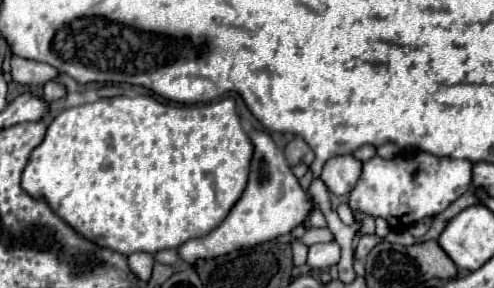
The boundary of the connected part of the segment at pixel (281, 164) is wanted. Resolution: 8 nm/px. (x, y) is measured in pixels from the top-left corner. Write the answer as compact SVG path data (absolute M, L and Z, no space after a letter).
M252 129L250 139L254 143L254 157L252 157L248 187L242 199L232 207L230 215L224 219L224 223L218 229L214 229L210 235L202 239L190 239L188 243L184 243L178 249L180 259L194 263L196 259L208 259L208 257L226 255L236 249L248 249L248 247L272 241L280 235L286 235L294 227L302 225L304 219L308 219L308 213L314 207L314 201L298 185L298 179L292 175L282 149L276 147L276 143L266 131Z

